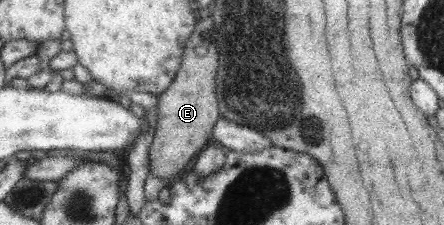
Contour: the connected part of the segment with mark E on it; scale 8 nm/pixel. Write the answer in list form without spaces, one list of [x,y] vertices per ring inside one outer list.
[[[210,16],[200,19],[185,43],[181,64],[170,85],[156,96],[157,124],[154,127],[152,143],[146,159],[149,173],[159,178],[175,179],[184,172],[184,166],[197,155],[204,145],[211,142],[212,126],[220,117],[214,94],[214,73],[216,73],[216,46],[208,40],[212,25]]]

